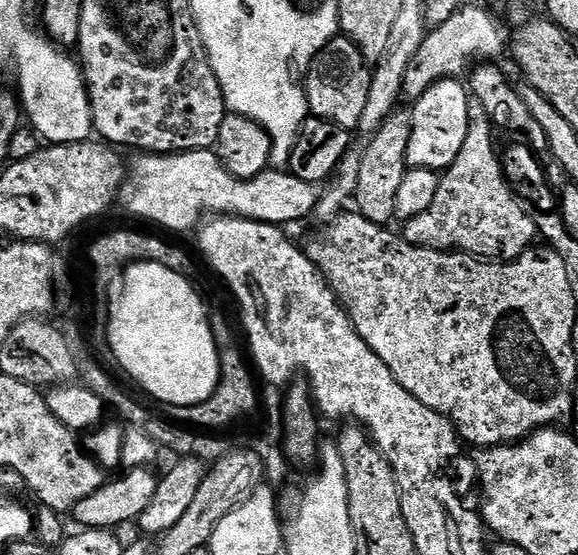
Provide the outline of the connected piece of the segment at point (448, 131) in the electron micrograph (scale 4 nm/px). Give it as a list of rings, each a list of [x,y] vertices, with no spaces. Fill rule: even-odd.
[[[441,78],[413,103],[414,127],[412,140],[408,140],[407,167],[445,172],[456,160],[460,148],[464,148],[470,123],[468,104],[472,98],[467,87],[460,83],[458,78]]]

